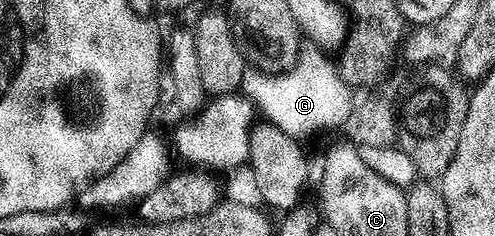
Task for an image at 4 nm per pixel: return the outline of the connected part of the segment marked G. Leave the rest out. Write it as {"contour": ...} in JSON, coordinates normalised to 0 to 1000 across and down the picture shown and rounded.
{"contour":[[[632,186],[612,208],[594,292],[572,318],[533,314],[527,297],[499,292],[489,331],[487,377],[501,415],[519,436],[527,479],[531,466],[547,500],[543,513],[552,530],[590,576],[626,551],[689,538],[719,445],[717,386],[689,331],[677,250]]]}

